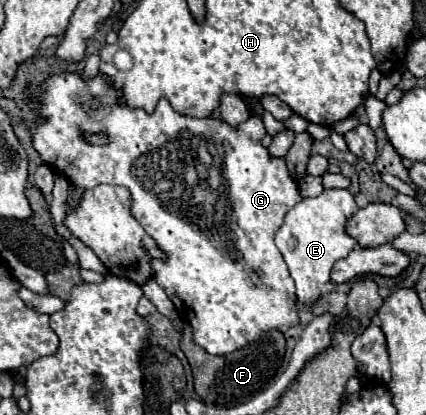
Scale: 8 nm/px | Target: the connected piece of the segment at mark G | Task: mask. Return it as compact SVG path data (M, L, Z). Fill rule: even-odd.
M68 73L68 75L60 75L60 77L50 77L44 83L44 105L40 115L44 117L44 125L38 125L32 133L34 133L34 149L40 153L40 157L44 159L46 165L56 167L60 173L64 173L74 185L82 187L82 189L92 189L100 183L110 183L110 185L124 185L130 189L132 193L132 213L138 219L138 223L146 229L146 233L158 243L158 247L168 255L168 263L152 263L154 269L154 279L158 281L158 285L166 291L166 295L170 297L170 301L174 303L174 307L178 309L178 313L192 325L194 329L194 341L206 349L212 355L226 355L232 353L244 345L248 345L250 341L258 339L264 331L270 329L286 329L290 325L298 323L298 313L296 313L296 293L294 293L294 281L288 273L288 267L280 255L280 251L274 245L274 235L276 229L280 229L280 221L282 217L288 213L288 209L292 209L302 197L298 195L298 183L294 183L290 179L290 173L286 169L286 163L280 159L272 159L268 155L268 151L262 145L262 137L266 135L266 129L262 125L262 119L258 117L250 117L248 121L244 121L238 127L230 127L224 121L218 121L214 117L206 117L206 119L196 119L196 117L186 117L186 115L178 115L172 105L166 99L160 99L154 113L148 115L142 109L130 109L120 105L120 93L110 89L108 83L104 81L102 75L96 75L90 81L82 81L80 75L76 73ZM80 131L88 131L88 133L104 133L108 135L110 143L108 145L88 145L80 139Z

